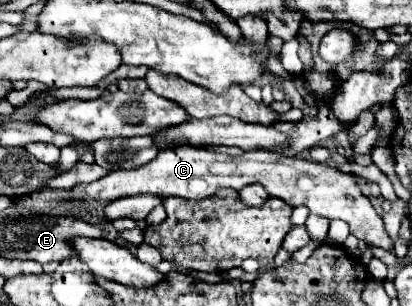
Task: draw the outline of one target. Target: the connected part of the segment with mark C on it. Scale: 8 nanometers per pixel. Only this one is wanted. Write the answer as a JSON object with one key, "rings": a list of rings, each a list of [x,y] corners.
{"rings":[[[177,147],[161,151],[155,161],[149,161],[139,169],[109,171],[109,175],[101,177],[99,181],[93,181],[89,185],[77,185],[69,191],[43,189],[41,193],[33,193],[31,197],[21,197],[17,203],[25,205],[37,215],[57,213],[59,209],[63,209],[63,213],[69,213],[73,207],[95,211],[127,195],[147,193],[159,197],[179,195],[185,199],[205,199],[215,195],[219,189],[231,187],[239,191],[251,183],[261,183],[271,197],[279,197],[293,207],[307,205],[311,213],[317,213],[327,219],[341,219],[349,225],[351,235],[355,235],[359,241],[365,241],[373,247],[381,247],[385,251],[393,251],[393,241],[383,227],[383,219],[379,217],[371,201],[361,193],[351,173],[341,173],[325,163],[315,163],[301,157],[283,157],[271,151],[247,151],[241,155],[227,155],[195,147]]]}

